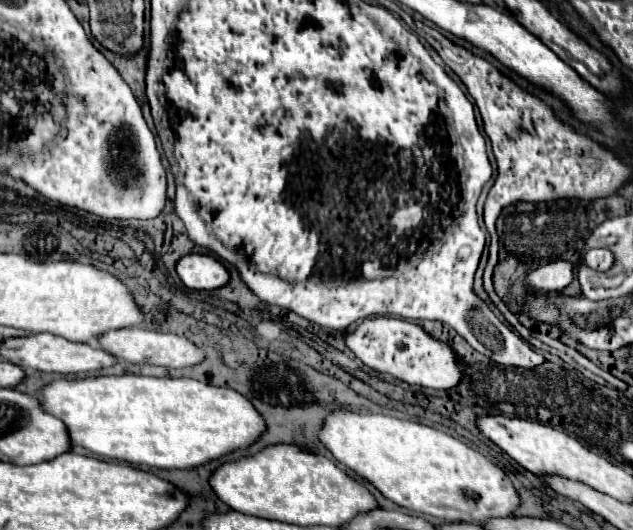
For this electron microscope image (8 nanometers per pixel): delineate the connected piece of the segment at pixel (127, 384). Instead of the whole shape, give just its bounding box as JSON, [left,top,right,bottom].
[40,375,266,469]

